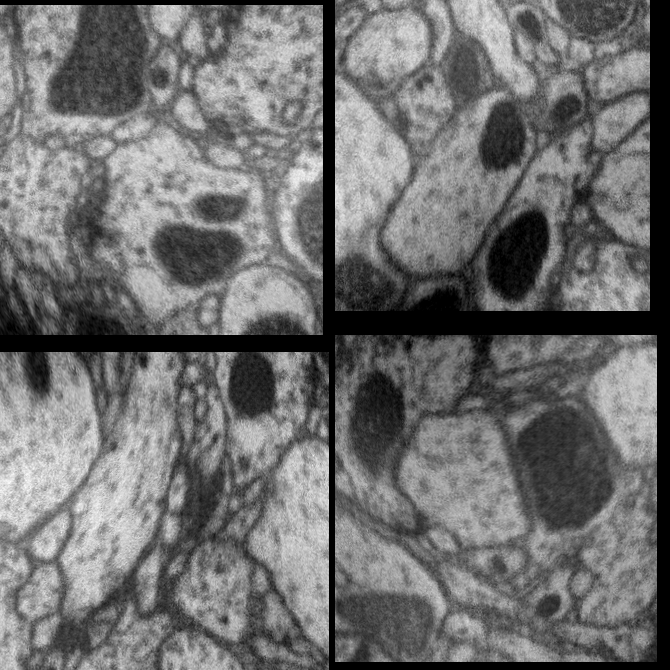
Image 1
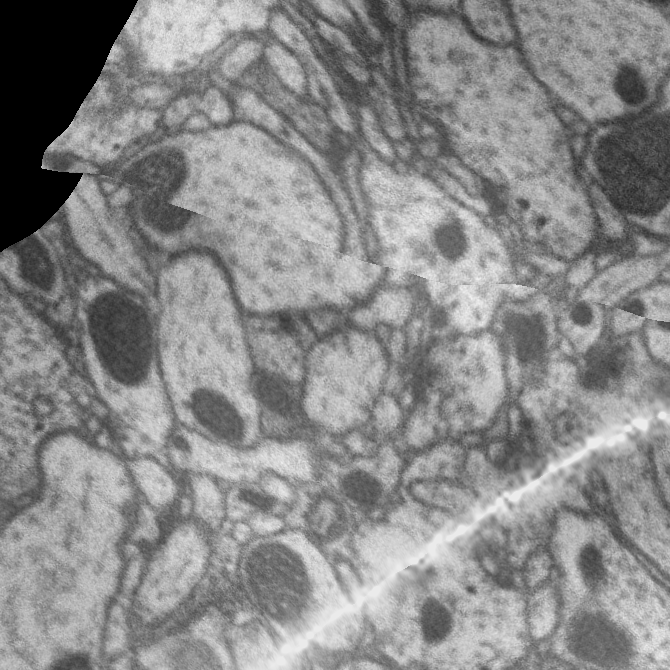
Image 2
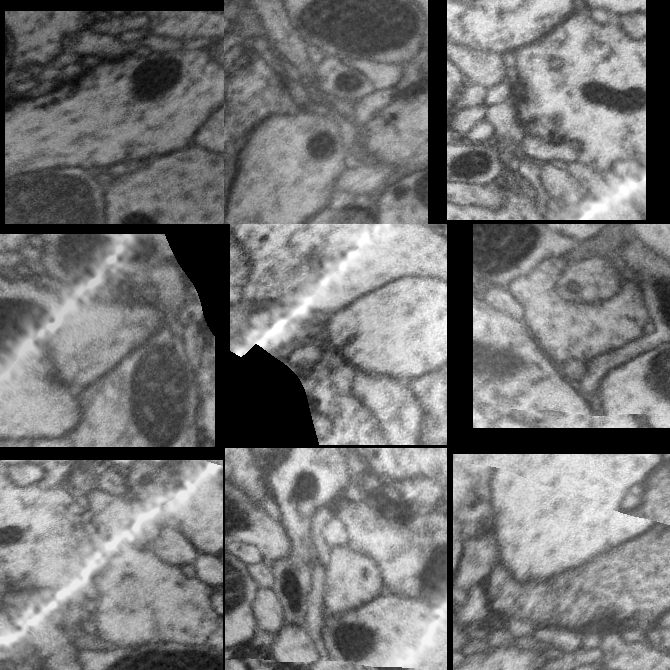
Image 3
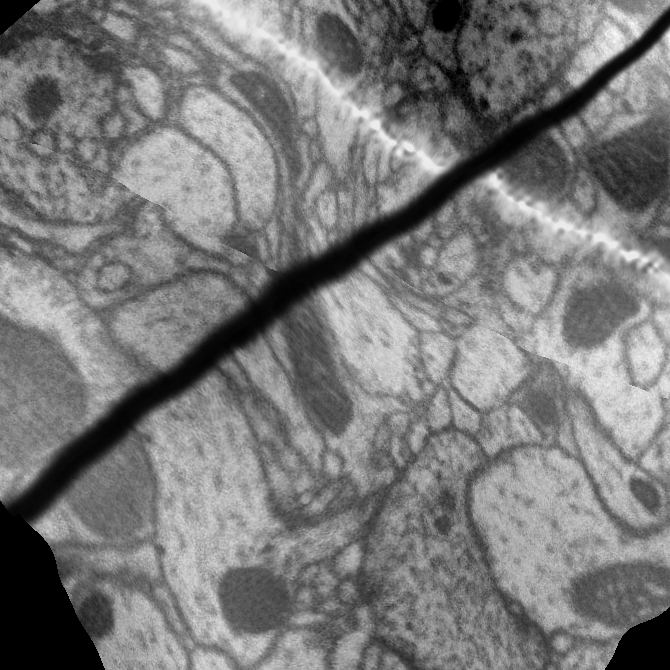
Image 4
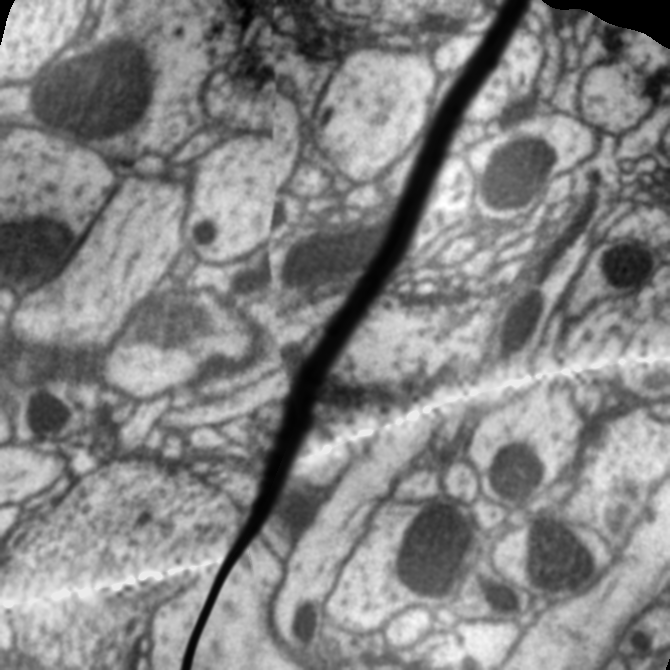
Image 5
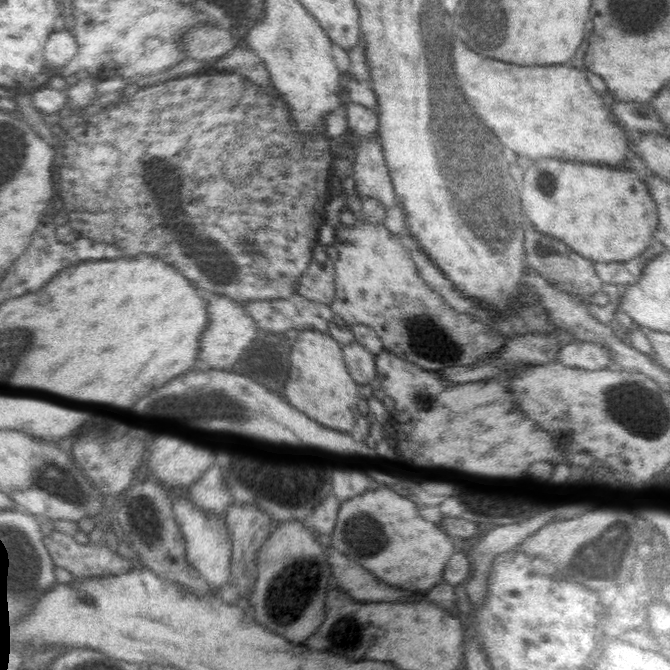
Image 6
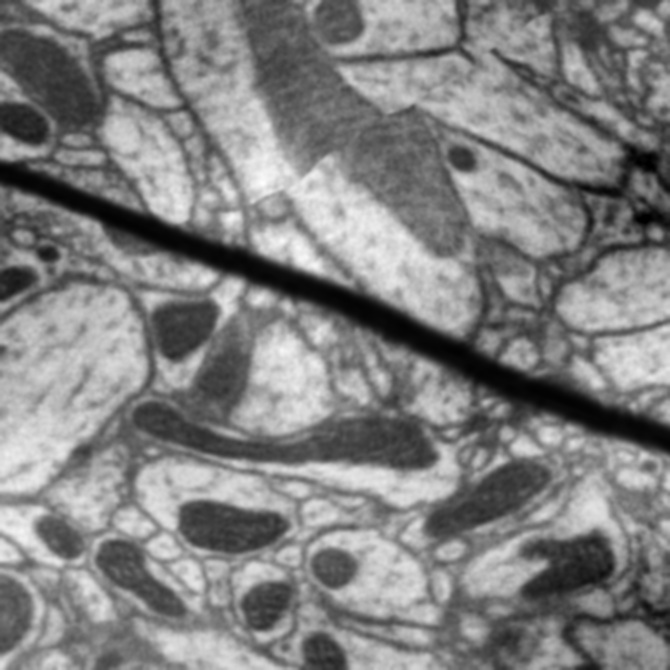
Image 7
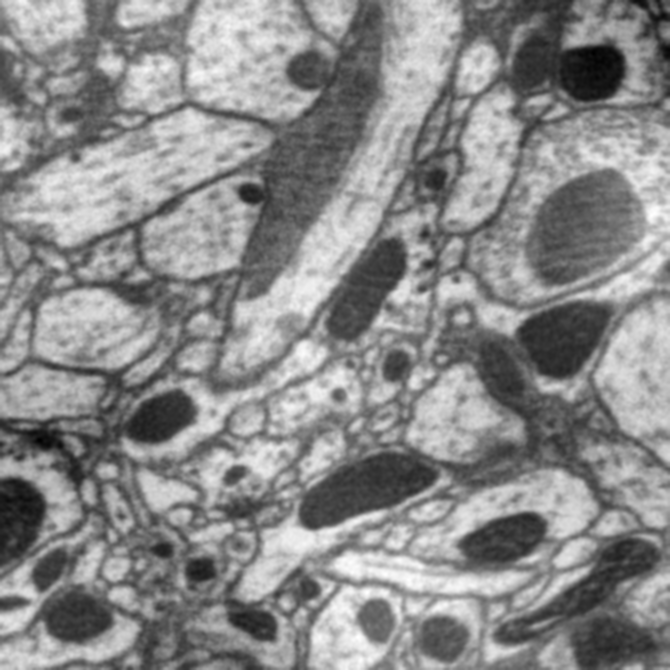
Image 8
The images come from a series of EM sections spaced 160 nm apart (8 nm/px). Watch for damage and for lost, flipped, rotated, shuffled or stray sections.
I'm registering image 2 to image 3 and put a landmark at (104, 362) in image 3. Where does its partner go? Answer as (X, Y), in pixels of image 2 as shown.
(141, 270)

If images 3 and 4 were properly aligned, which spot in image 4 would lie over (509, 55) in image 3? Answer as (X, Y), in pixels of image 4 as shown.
(447, 75)

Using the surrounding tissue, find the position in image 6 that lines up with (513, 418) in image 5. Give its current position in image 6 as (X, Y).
(410, 513)

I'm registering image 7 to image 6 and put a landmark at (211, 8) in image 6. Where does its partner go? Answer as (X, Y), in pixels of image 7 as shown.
(35, 99)

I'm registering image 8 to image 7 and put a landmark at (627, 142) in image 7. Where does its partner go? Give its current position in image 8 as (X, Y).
(52, 187)

